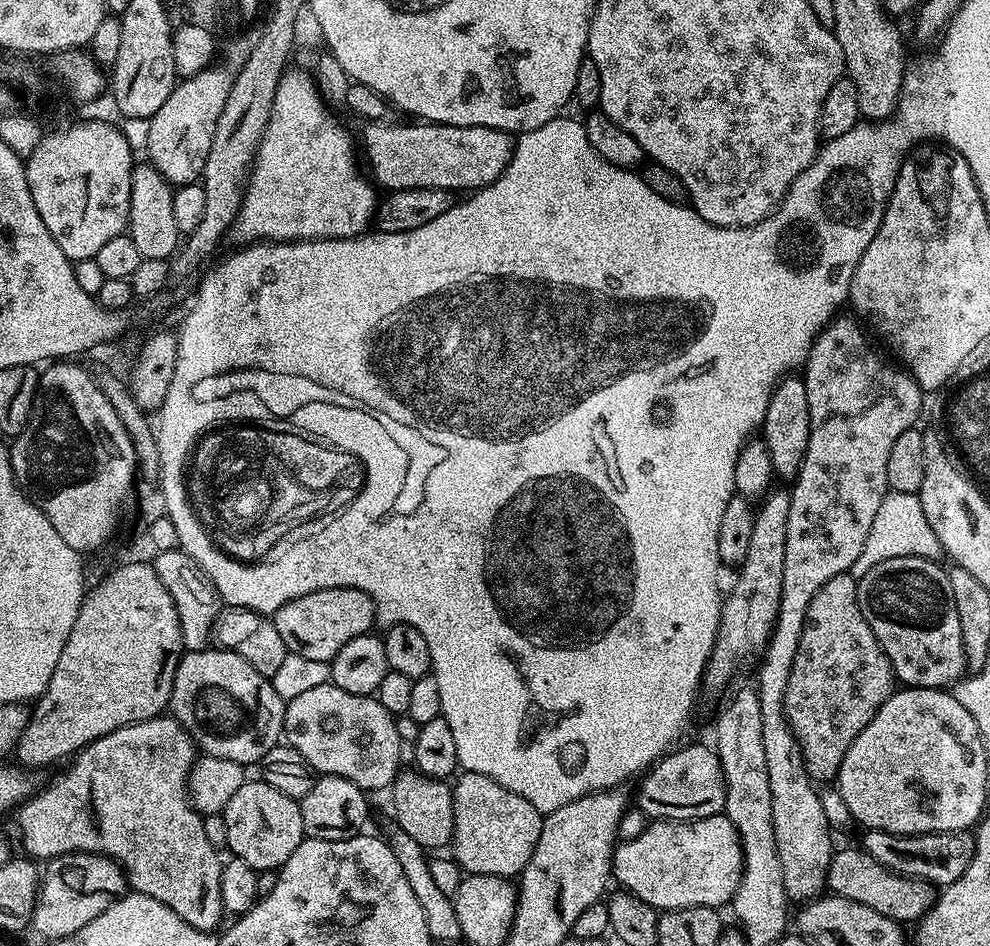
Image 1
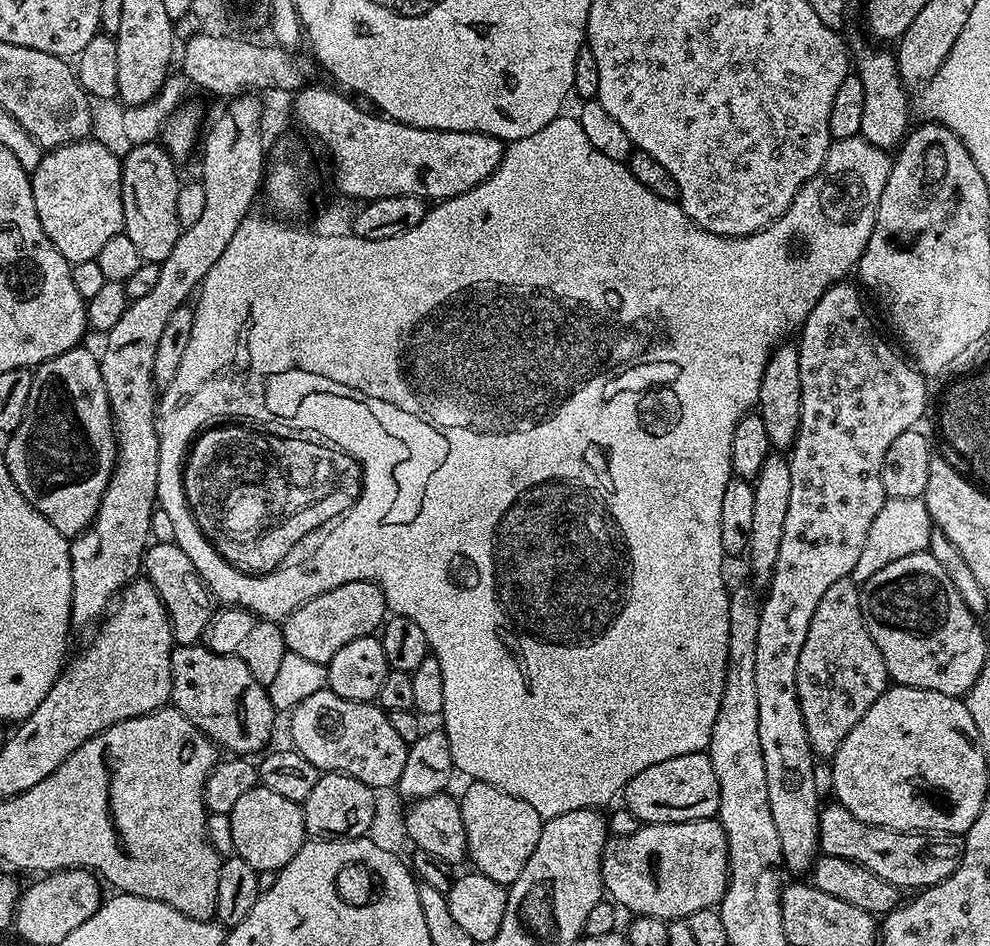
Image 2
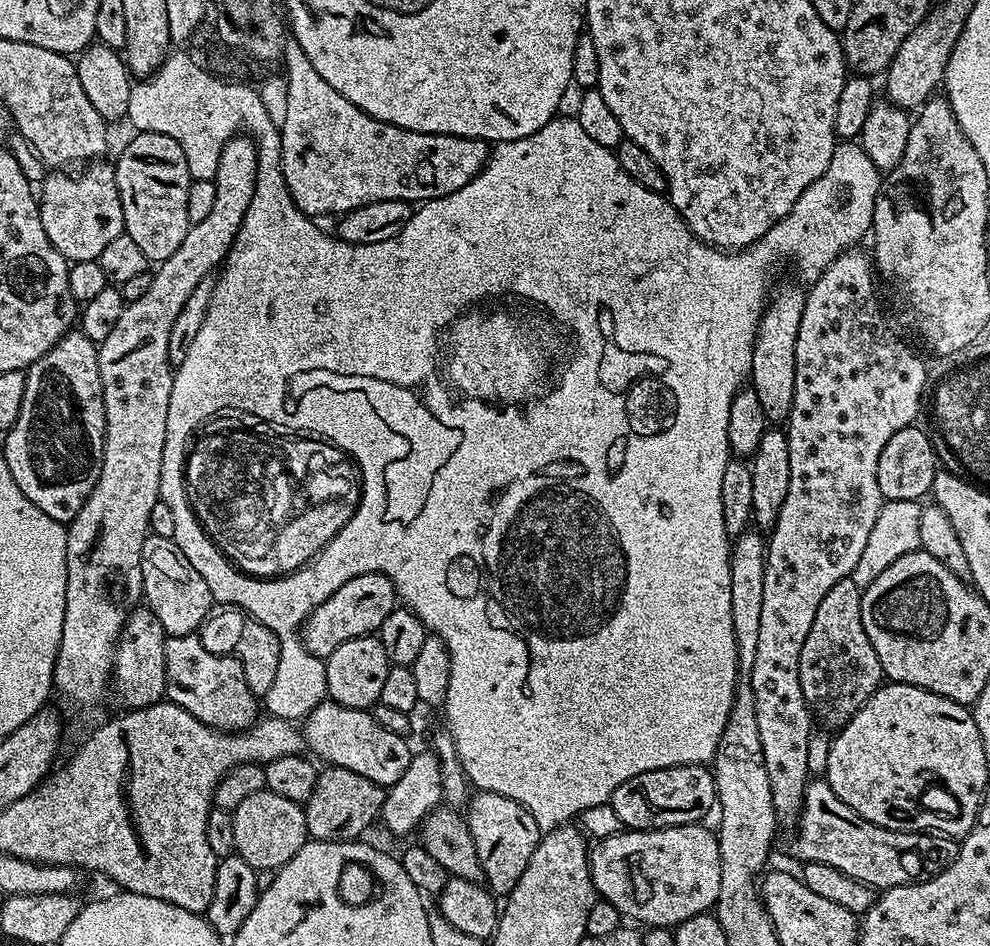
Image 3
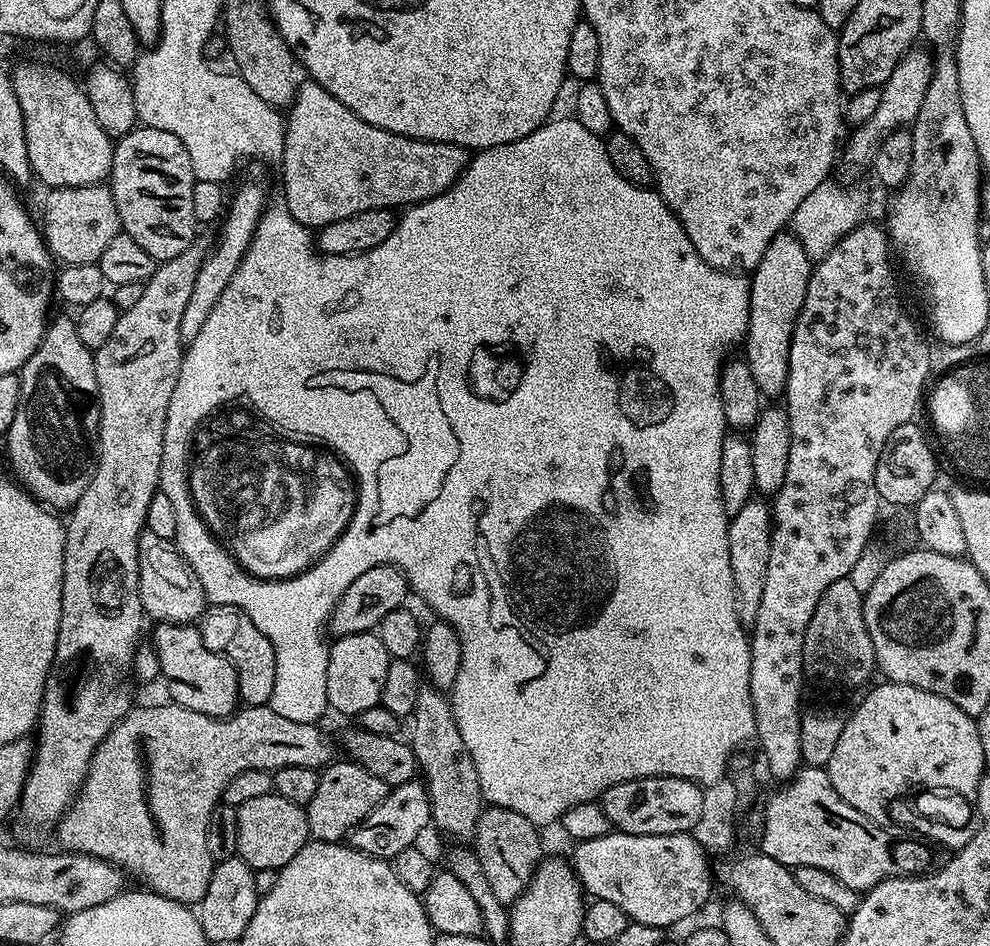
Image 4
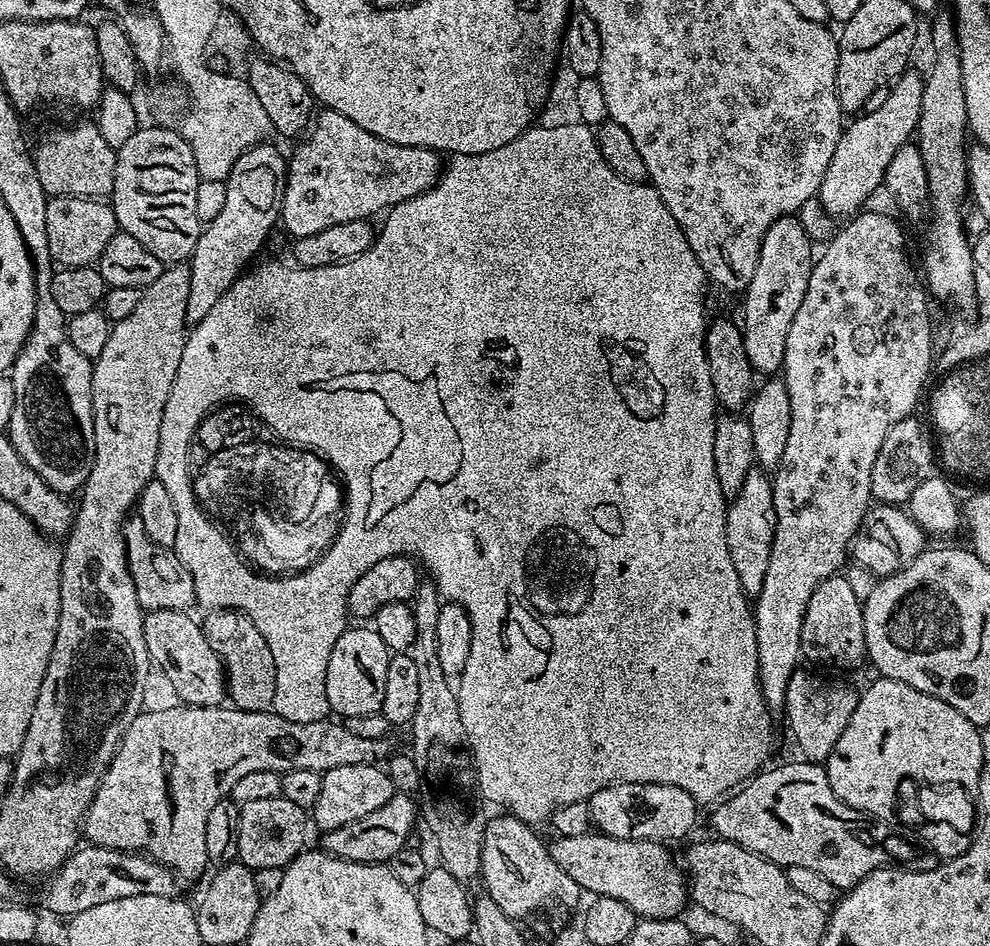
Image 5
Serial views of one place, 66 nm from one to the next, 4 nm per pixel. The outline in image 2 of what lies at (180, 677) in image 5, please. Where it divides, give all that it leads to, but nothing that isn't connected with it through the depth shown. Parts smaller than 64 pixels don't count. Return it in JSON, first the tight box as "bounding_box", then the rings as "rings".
{"bounding_box":[170,646,278,758],"rings":[[[206,646],[173,647],[172,695],[170,700],[182,715],[190,718],[190,722],[194,722],[194,726],[203,736],[208,737],[213,744],[219,746],[223,751],[224,748],[228,751],[225,753],[244,758],[252,754],[248,752],[261,751],[260,753],[263,753],[269,747],[269,745],[267,746],[268,739],[272,736],[272,727],[276,724],[278,710],[270,702],[267,687],[259,684],[254,678],[254,674],[250,674],[250,670],[246,670],[246,662],[242,662],[238,658],[211,652]]]}

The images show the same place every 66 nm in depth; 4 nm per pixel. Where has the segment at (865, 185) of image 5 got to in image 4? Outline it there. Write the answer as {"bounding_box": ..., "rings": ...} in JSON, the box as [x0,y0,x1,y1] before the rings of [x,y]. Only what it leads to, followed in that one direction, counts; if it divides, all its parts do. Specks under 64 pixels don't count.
{"bounding_box":[848,50,933,165],"rings":[[[913,50],[900,59],[898,66],[894,66],[894,74],[886,78],[880,88],[878,108],[870,119],[862,125],[851,129],[852,137],[848,140],[848,160],[852,164],[867,165],[875,156],[877,146],[886,135],[895,130],[903,129],[918,118],[918,110],[922,110],[922,101],[926,98],[926,90],[930,86],[932,77],[933,57],[927,51]]]}

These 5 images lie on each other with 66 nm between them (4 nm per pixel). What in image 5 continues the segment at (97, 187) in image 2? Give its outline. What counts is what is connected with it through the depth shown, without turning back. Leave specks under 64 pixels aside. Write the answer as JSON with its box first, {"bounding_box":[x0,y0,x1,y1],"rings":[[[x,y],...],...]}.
{"bounding_box":[46,196,117,268],"rings":[[[54,196],[46,206],[46,234],[50,241],[50,254],[57,265],[66,268],[95,265],[117,230],[116,215],[111,203],[103,199]]]}

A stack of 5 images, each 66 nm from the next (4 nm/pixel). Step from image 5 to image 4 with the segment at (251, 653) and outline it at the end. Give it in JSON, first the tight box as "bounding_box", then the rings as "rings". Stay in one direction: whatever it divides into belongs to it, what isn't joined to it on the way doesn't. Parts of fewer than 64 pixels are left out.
{"bounding_box":[198,604,276,705],"rings":[[[212,604],[200,615],[198,627],[202,634],[202,642],[211,652],[224,656],[238,674],[238,690],[241,701],[245,705],[267,705],[270,694],[274,694],[276,681],[276,663],[274,662],[274,646],[270,646],[270,638],[254,626],[254,622],[240,608],[229,604]]]}

